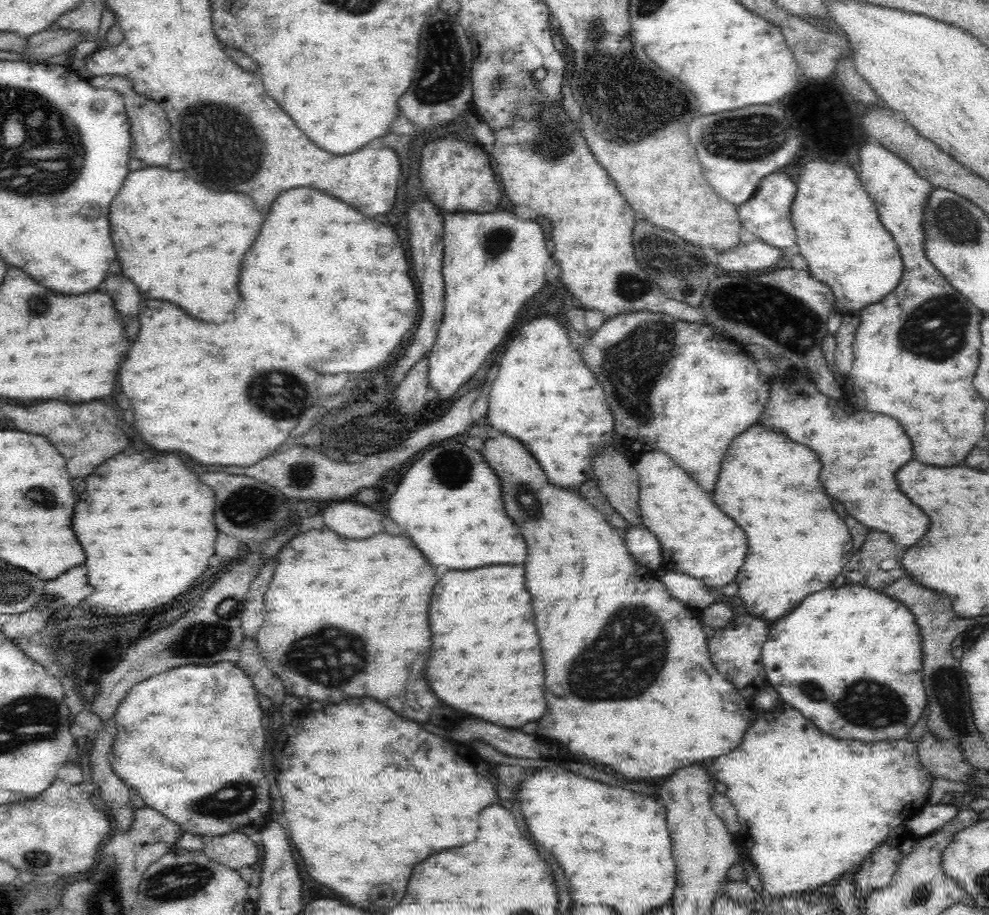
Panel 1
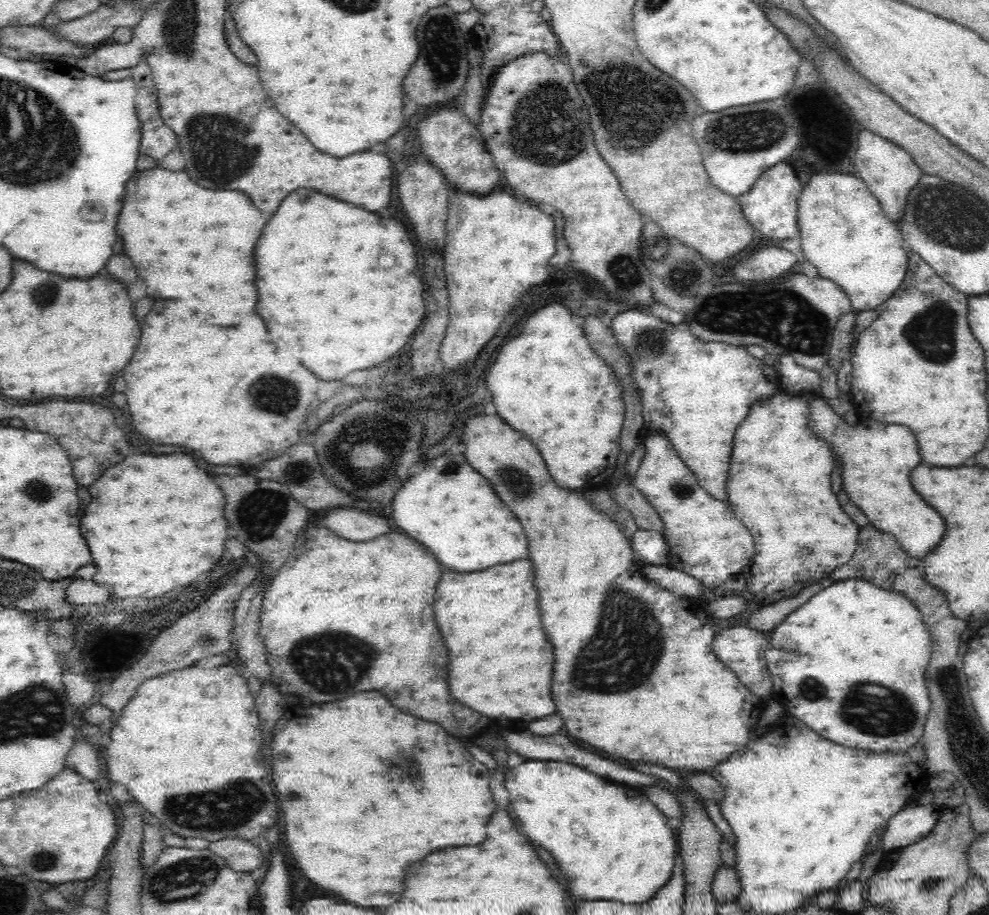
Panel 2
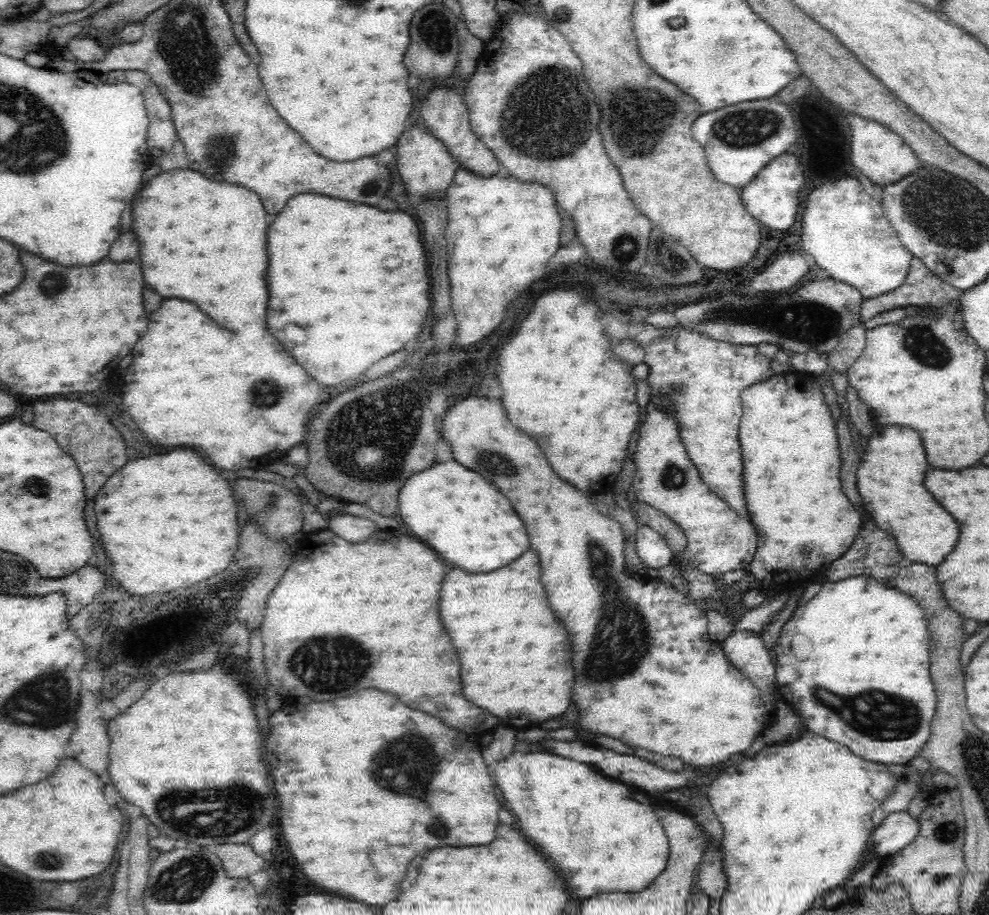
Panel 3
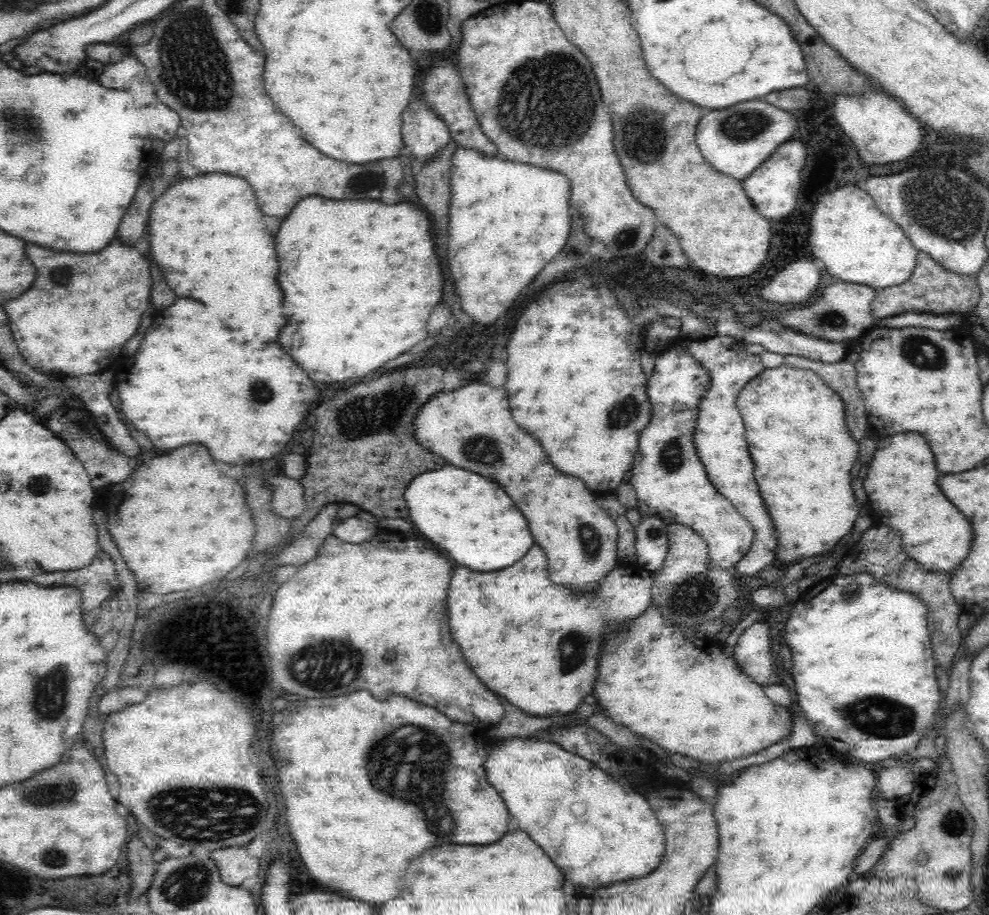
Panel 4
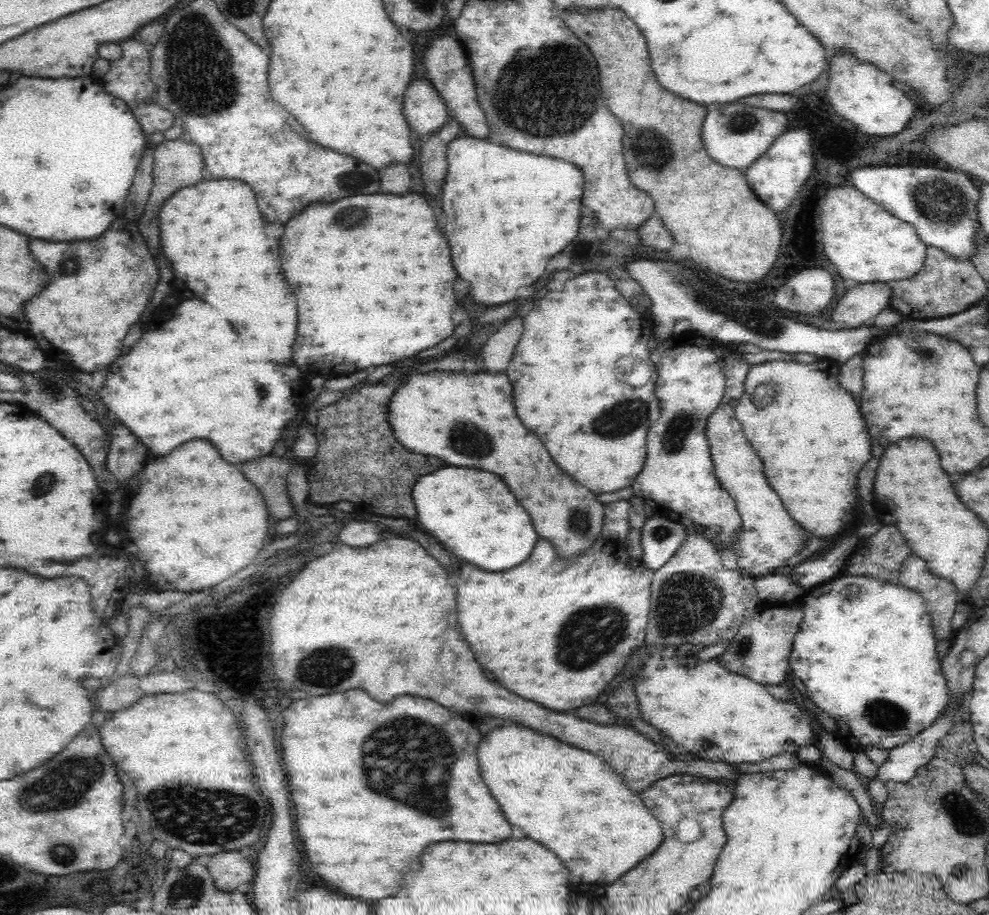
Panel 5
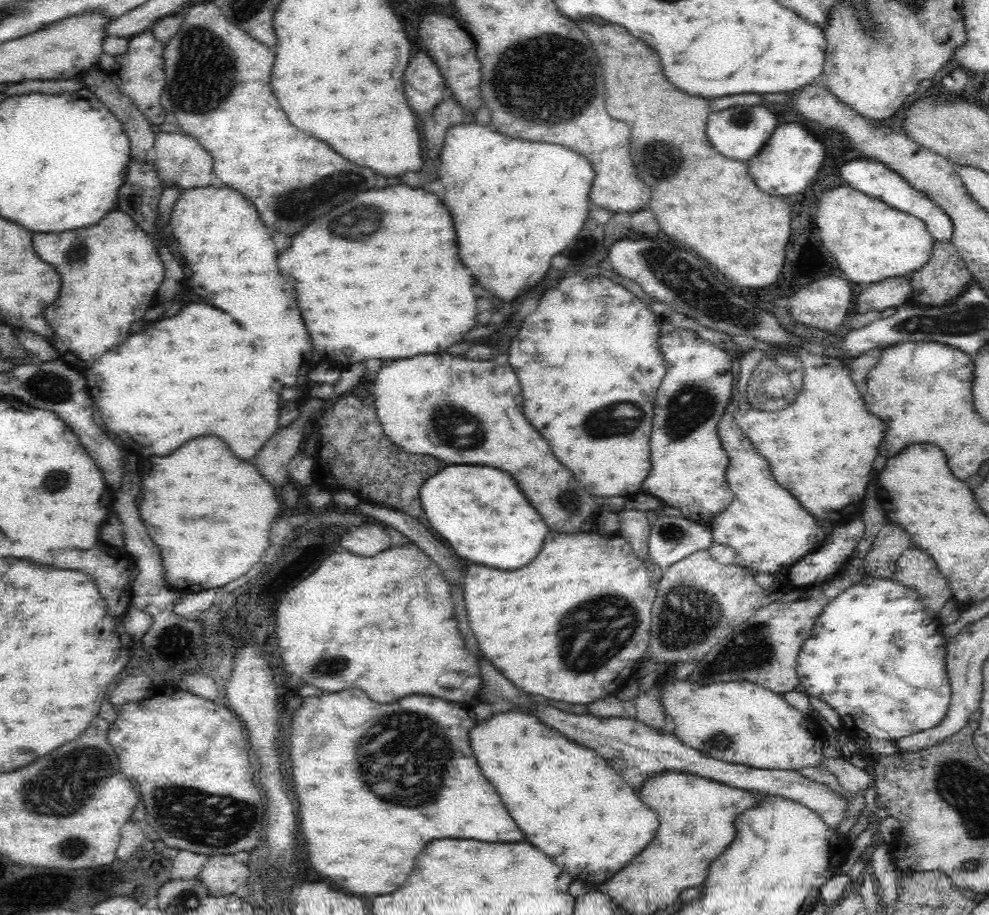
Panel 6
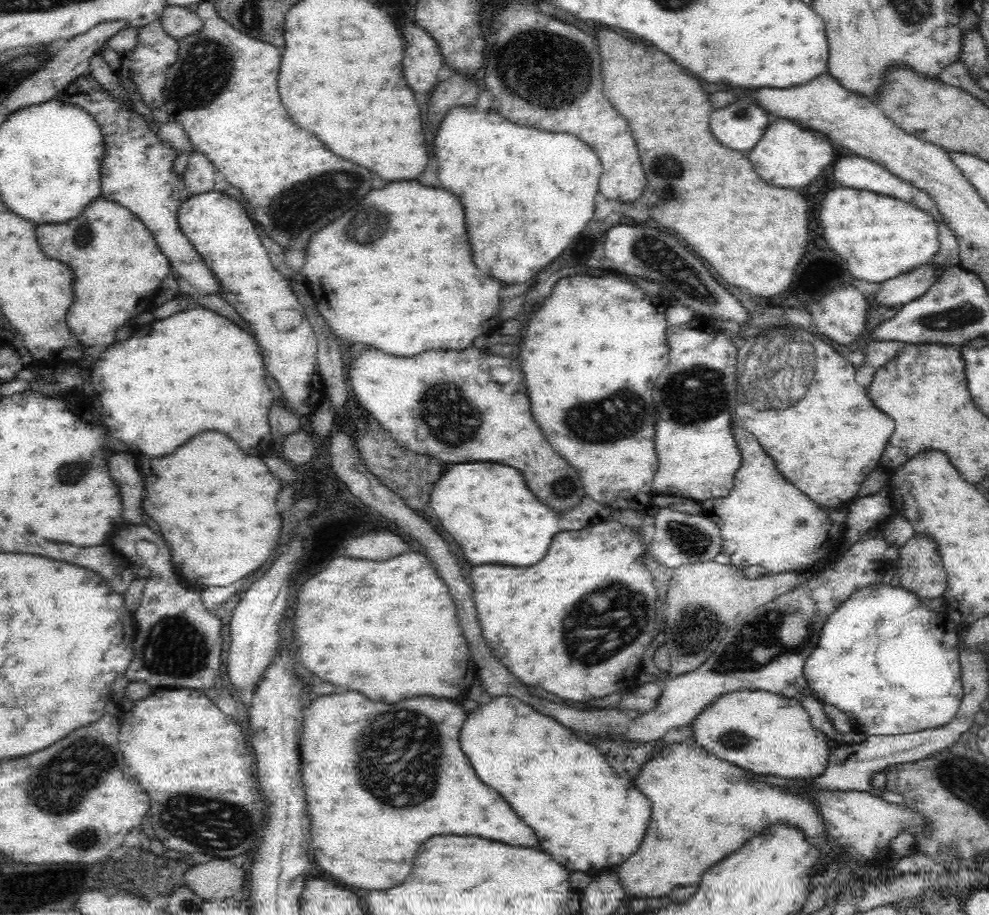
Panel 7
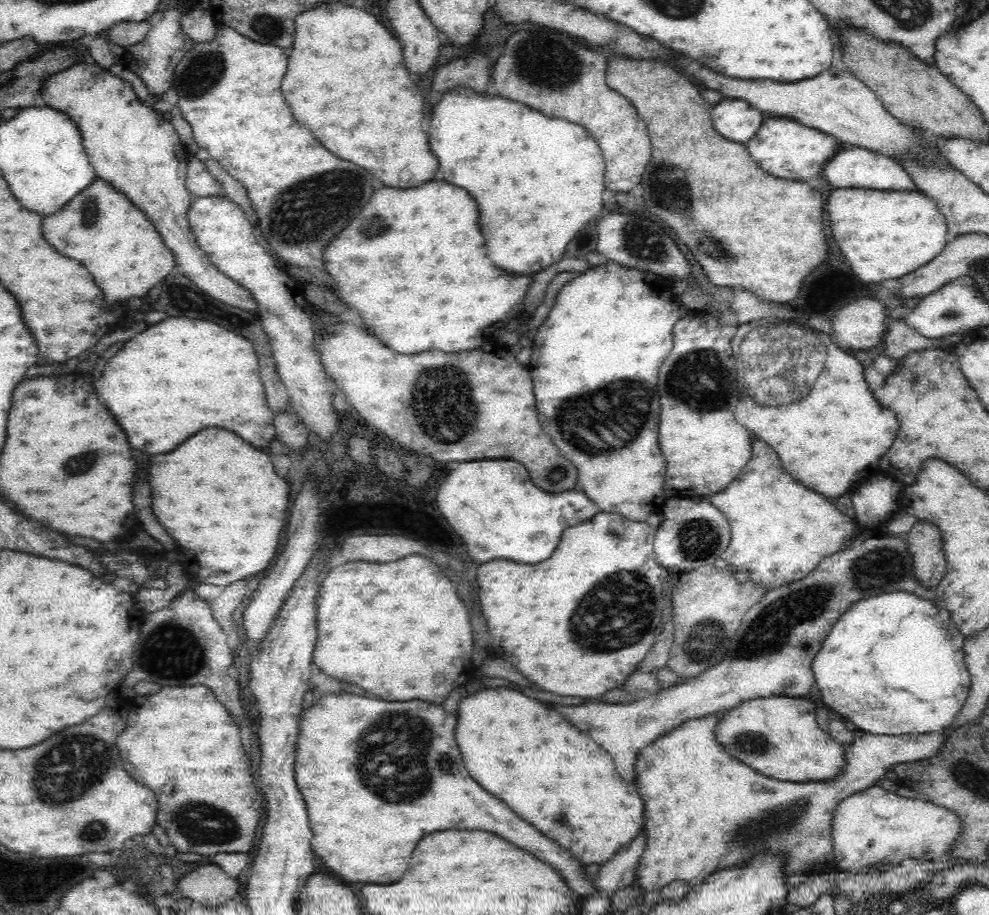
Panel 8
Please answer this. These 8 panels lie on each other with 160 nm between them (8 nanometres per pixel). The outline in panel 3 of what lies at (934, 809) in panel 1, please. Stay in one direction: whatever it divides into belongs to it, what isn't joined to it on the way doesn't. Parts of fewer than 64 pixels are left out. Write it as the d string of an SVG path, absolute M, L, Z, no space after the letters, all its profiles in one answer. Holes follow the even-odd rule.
M907 811L891 812L872 833L874 852L880 858L900 852L918 836L918 827Z

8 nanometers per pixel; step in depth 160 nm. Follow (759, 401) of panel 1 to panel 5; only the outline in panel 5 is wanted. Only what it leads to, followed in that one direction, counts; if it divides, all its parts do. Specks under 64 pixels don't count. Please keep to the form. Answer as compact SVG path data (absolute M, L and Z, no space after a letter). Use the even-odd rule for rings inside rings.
M720 348L720 356L718 364L721 366L722 372L726 375L726 388L725 395L722 399L722 404L716 409L716 412L711 414L706 427L706 438L709 442L709 451L711 458L713 459L713 465L716 478L720 482L721 487L734 499L736 505L736 511L740 517L740 523L738 524L738 532L732 536L732 550L737 556L737 568L742 570L743 573L753 575L755 578L761 575L768 574L769 571L773 571L780 566L786 566L786 562L789 558L792 558L794 554L798 554L800 550L806 548L808 544L807 532L804 532L786 512L780 496L768 486L766 478L764 478L764 466L762 466L762 460L759 456L756 456L756 452L751 447L750 442L743 433L742 425L740 421L735 417L735 406L740 400L740 396L744 392L744 382L750 363L744 363L740 359L734 359L729 356L727 348Z

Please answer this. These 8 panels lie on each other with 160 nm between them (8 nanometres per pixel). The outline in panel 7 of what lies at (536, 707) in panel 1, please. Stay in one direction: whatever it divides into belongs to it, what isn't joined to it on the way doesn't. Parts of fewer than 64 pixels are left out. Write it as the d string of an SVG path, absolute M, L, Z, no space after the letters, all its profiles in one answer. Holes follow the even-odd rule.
M613 517L602 523L596 523L594 526L582 528L580 530L572 530L572 532L562 532L554 536L554 542L548 550L548 554L534 566L528 568L516 568L516 566L476 566L472 570L472 582L474 582L474 602L476 602L476 610L478 610L478 620L482 626L482 634L492 650L492 654L516 676L520 678L524 684L528 686L540 686L550 694L556 694L560 698L566 700L574 700L574 702L586 702L594 699L602 699L605 696L616 694L624 695L637 683L637 676L642 672L641 660L644 652L648 650L648 646L652 642L654 628L656 628L656 588L654 588L654 578L652 578L652 570L646 563L646 556L650 551L651 542L646 541L642 535L640 528L630 528ZM584 620L588 620L590 624L594 624L594 628L590 630L576 630L576 632L562 632L562 622L564 624L582 624Z

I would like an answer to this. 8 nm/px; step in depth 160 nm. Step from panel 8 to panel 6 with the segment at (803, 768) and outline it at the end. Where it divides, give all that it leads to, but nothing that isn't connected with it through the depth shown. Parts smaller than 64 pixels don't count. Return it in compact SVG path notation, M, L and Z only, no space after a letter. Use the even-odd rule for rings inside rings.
M668 677L656 683L664 689L661 701L674 721L675 735L710 758L766 770L798 771L823 764L823 746L808 730L806 715L768 688L752 682L694 686L688 680Z

